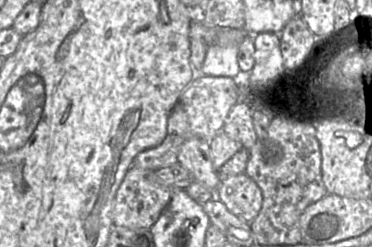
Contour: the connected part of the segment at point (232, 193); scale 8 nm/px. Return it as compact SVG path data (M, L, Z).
M245 173L222 177L216 190L216 198L232 214L249 224L257 217L263 204L261 189Z

